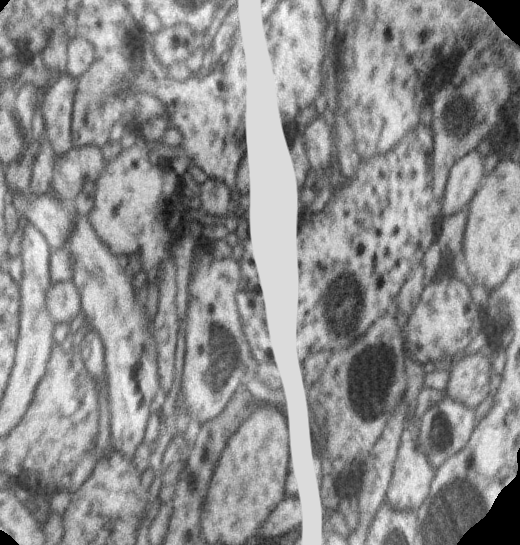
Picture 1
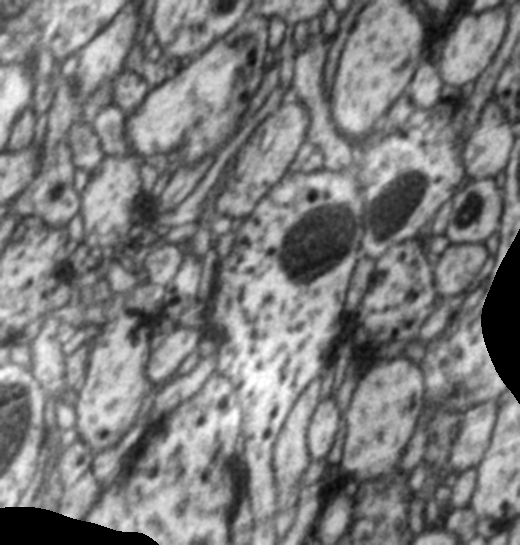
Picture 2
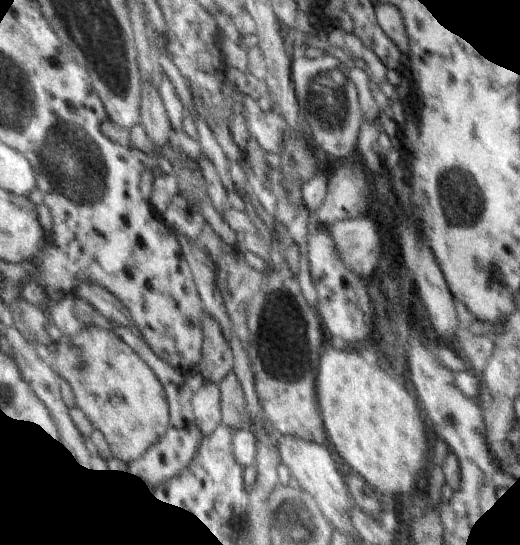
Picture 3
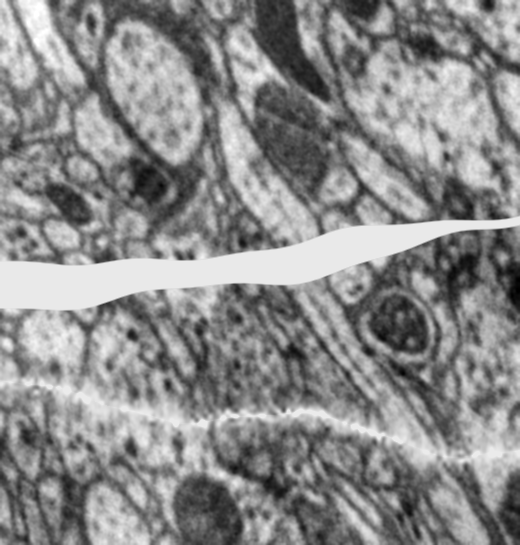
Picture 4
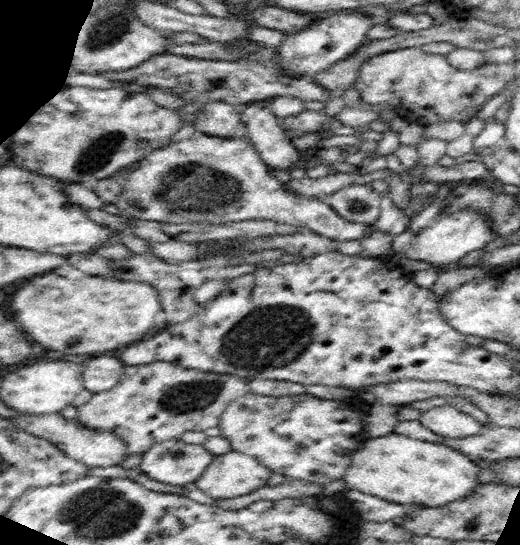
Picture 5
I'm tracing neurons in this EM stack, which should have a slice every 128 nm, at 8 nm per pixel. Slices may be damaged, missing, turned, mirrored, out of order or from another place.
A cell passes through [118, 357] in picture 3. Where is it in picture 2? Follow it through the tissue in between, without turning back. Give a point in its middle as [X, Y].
[459, 265]

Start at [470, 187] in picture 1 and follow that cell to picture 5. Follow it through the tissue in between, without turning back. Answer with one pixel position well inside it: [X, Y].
[446, 421]

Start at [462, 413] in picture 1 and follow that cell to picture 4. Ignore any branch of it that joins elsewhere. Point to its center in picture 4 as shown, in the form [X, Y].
[62, 234]

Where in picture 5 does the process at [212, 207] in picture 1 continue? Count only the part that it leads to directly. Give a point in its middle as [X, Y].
[358, 204]

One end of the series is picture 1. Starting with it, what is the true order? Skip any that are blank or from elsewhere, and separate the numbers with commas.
1, 2, 5, 4, 3

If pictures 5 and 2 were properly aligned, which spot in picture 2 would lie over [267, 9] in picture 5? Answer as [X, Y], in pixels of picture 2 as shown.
[20, 103]

